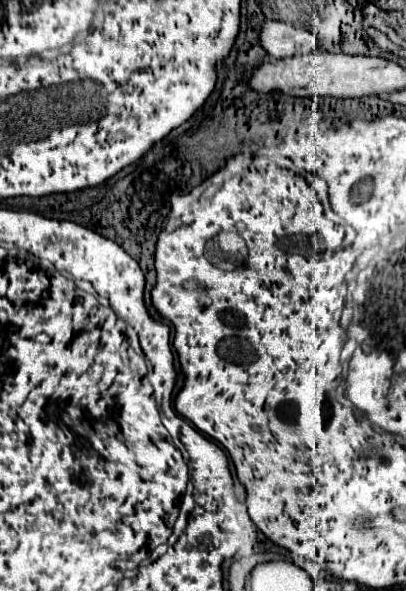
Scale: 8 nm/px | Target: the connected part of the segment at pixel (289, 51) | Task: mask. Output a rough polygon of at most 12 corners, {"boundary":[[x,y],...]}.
{"boundary":[[263,22],[259,46],[273,58],[319,50],[307,28]]}

